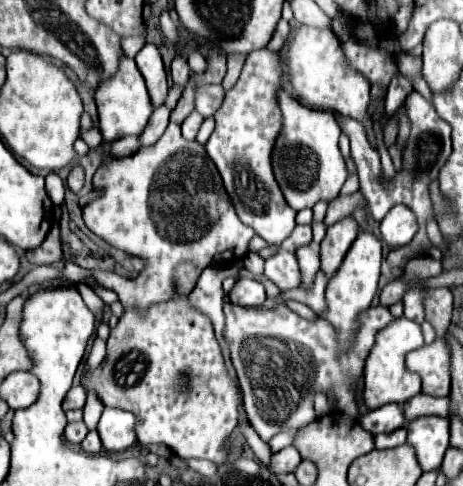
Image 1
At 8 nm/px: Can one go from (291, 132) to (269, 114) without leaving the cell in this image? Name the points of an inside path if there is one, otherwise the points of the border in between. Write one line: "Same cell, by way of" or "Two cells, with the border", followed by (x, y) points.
Two cells, with the border (282, 88), (277, 93), (277, 103), (282, 113), (283, 126), (271, 151), (271, 165), (275, 181), (278, 183), (288, 206), (297, 211)

